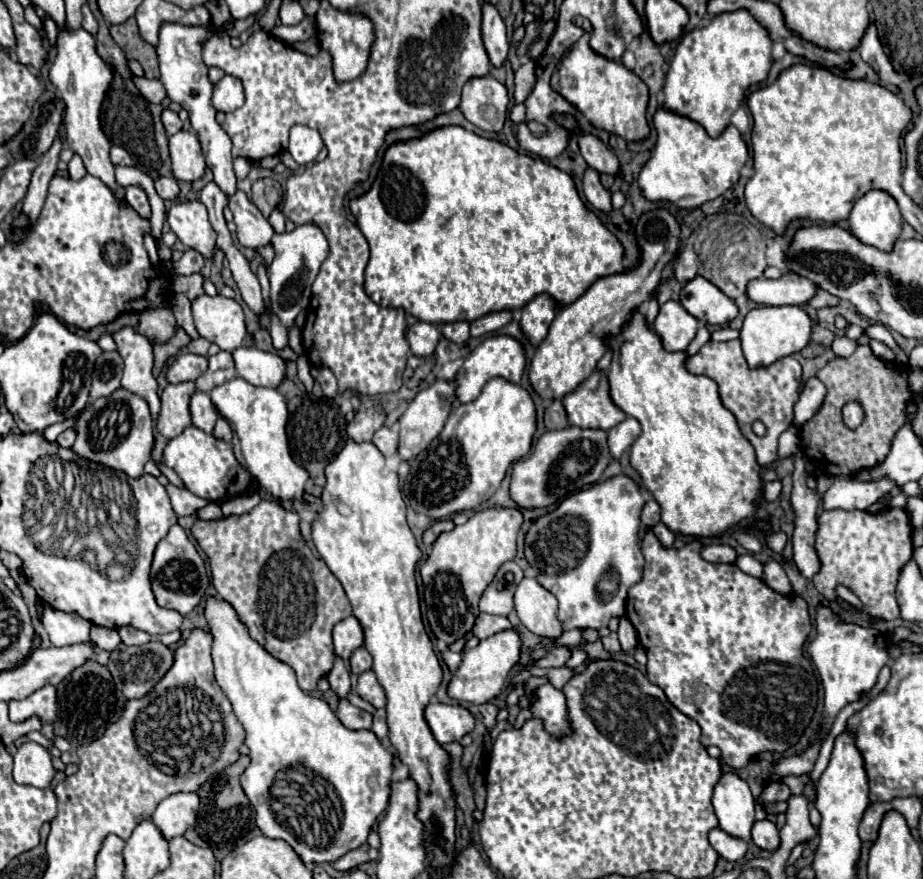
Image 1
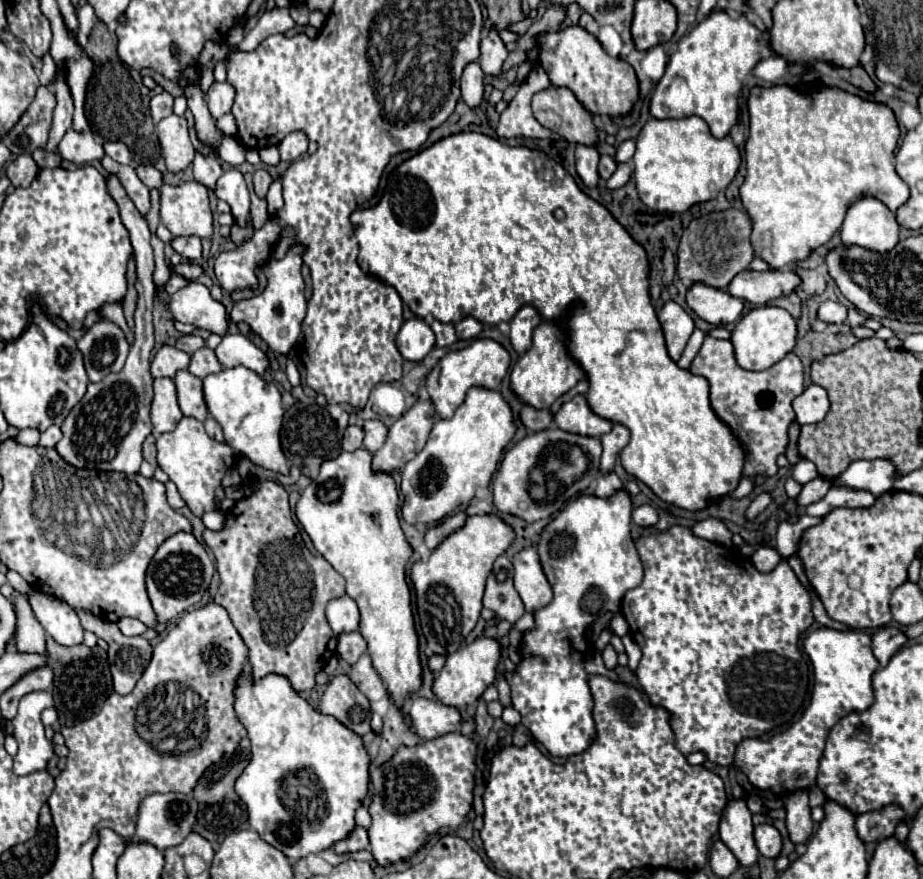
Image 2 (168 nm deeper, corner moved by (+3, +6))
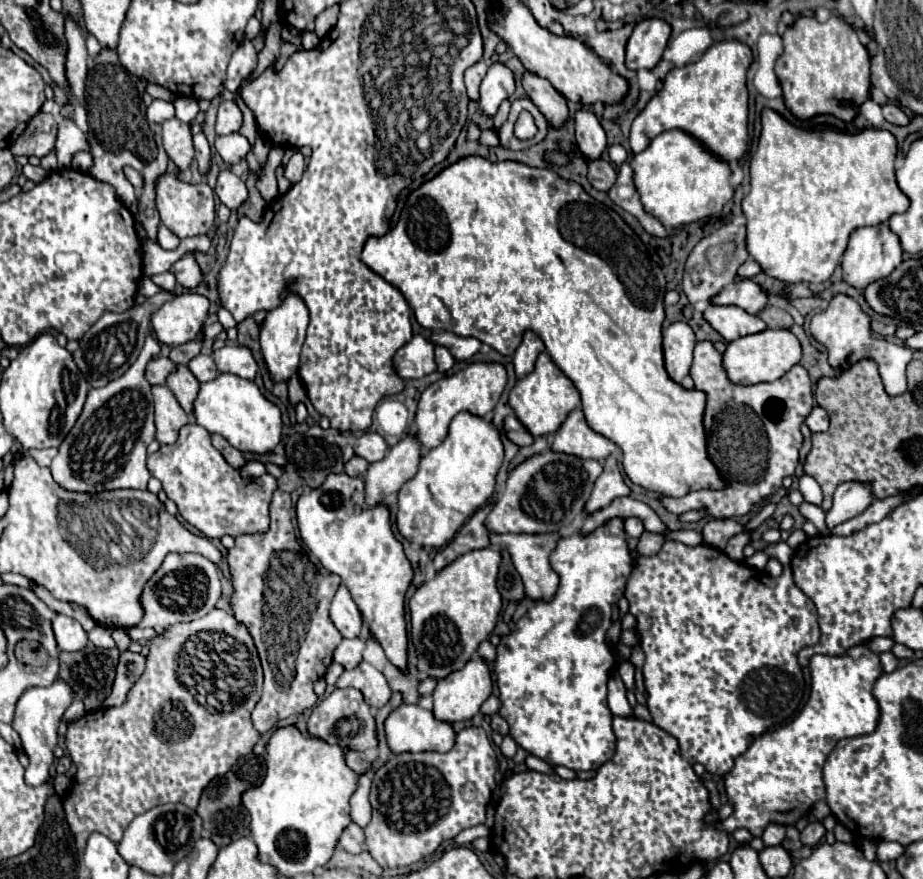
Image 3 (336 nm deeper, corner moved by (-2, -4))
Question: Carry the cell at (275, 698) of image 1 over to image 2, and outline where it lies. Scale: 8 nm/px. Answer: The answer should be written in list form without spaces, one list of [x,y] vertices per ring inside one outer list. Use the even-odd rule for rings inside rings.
[[[243,671],[235,687],[235,711],[251,741],[251,761],[239,775],[235,791],[245,801],[249,825],[261,839],[283,851],[291,861],[305,859],[309,853],[319,853],[333,843],[347,839],[355,827],[355,811],[369,795],[369,753],[363,739],[353,735],[343,723],[337,723],[331,715],[321,715],[313,709],[293,691],[289,679],[283,675],[255,679],[249,671]]]

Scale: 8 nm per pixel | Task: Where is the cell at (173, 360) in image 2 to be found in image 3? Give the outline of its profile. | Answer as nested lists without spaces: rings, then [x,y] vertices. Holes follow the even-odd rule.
[[[154,357],[146,365],[146,379],[150,385],[164,385],[166,377],[176,369],[176,365],[168,357]]]

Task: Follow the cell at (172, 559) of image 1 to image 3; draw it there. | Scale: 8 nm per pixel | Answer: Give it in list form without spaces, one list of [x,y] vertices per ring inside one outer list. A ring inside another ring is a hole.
[[[170,553],[160,569],[148,579],[144,591],[140,595],[140,605],[144,609],[144,617],[138,625],[154,627],[158,633],[170,625],[182,621],[194,621],[204,617],[208,611],[214,609],[216,601],[220,599],[220,577],[218,569],[212,561],[198,553]]]

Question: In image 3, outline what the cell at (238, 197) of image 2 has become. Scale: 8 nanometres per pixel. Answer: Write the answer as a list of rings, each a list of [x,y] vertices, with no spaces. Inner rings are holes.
[[[222,169],[218,173],[218,183],[216,183],[216,195],[220,197],[220,201],[226,205],[226,207],[240,207],[246,197],[248,197],[248,191],[246,191],[246,185],[240,177],[236,177],[230,169]]]

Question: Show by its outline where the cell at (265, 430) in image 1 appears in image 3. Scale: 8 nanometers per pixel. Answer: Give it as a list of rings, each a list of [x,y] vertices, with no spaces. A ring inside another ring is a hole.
[[[220,373],[214,381],[200,383],[198,397],[194,401],[194,419],[208,433],[222,435],[232,447],[240,451],[268,453],[282,439],[282,415],[256,387],[254,381]]]

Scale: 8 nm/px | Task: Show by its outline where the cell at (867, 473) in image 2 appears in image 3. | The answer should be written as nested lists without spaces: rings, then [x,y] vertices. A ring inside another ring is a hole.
[[[842,483],[834,493],[834,505],[826,513],[828,529],[834,529],[838,523],[844,523],[852,517],[858,517],[874,501],[868,483]]]

